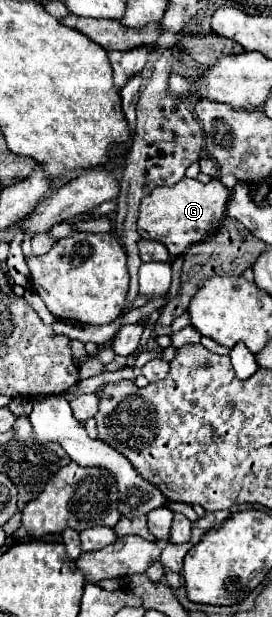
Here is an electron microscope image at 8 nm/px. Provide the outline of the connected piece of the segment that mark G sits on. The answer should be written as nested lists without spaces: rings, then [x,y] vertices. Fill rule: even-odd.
[[[183,177],[173,187],[157,187],[153,189],[139,205],[137,231],[143,239],[157,239],[165,243],[171,257],[183,255],[189,245],[207,239],[221,227],[225,219],[225,205],[229,201],[229,189],[219,181],[211,179],[207,185],[197,179]]]

